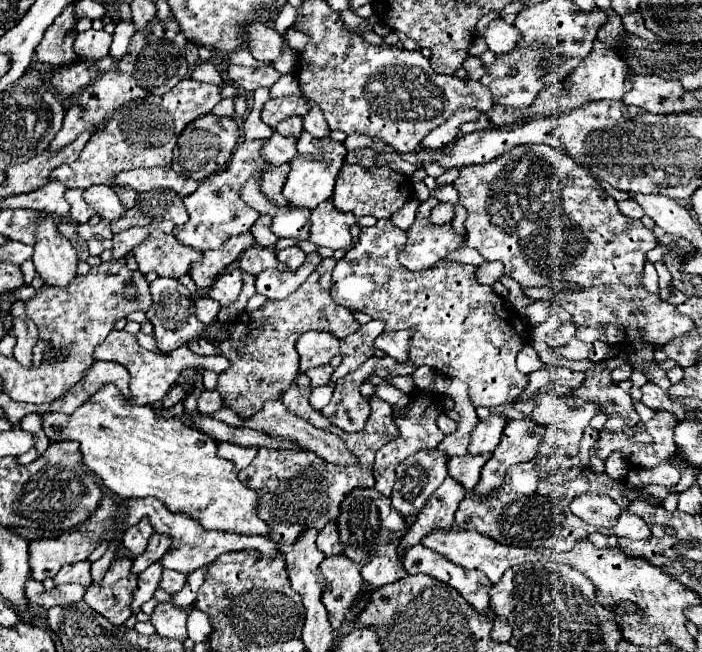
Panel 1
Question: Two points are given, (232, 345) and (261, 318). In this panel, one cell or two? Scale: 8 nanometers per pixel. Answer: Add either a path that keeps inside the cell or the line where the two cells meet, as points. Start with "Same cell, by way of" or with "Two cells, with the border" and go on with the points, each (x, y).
Same cell, by way of (243, 339)

